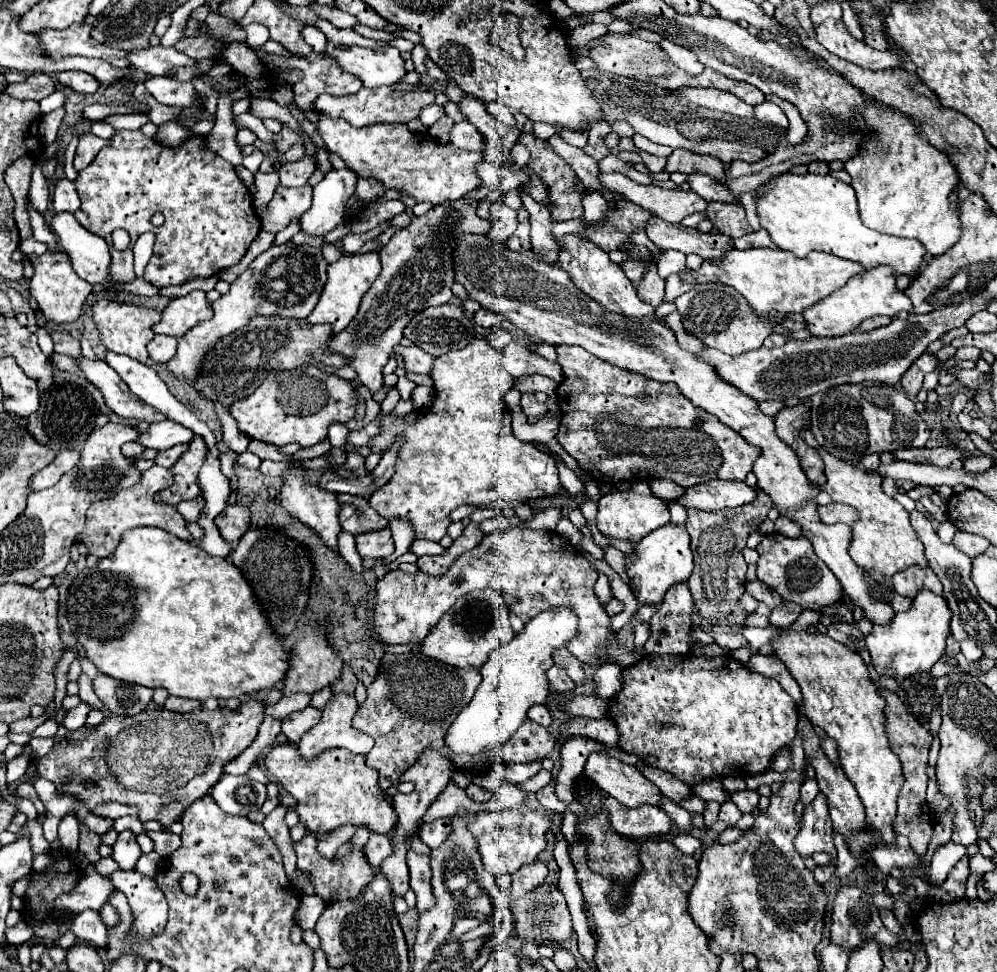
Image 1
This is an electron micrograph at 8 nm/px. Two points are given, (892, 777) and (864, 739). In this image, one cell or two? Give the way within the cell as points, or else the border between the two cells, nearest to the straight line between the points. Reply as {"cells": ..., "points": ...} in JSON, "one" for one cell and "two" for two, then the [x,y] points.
{"cells":"one","points":[[876,760]]}

